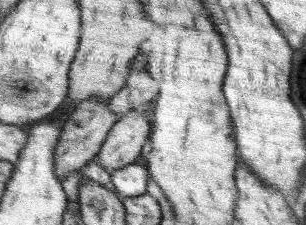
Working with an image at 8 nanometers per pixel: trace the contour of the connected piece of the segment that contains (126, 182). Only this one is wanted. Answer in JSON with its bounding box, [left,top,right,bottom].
[111,163,147,197]

